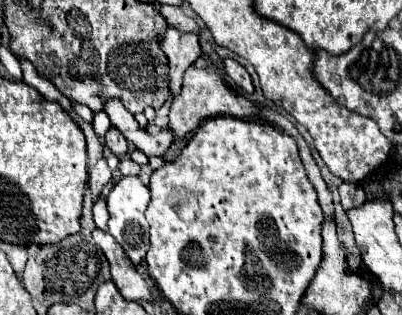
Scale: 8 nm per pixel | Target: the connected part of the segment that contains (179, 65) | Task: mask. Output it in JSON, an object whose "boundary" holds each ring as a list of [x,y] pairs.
{"boundary":[[[169,26],[167,32],[159,38],[159,46],[169,60],[169,80],[171,80],[169,90],[171,90],[171,98],[175,98],[181,92],[185,70],[193,66],[195,60],[201,56],[199,36],[179,32],[173,26]]]}

